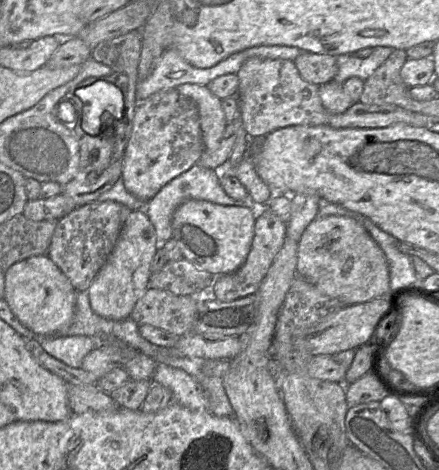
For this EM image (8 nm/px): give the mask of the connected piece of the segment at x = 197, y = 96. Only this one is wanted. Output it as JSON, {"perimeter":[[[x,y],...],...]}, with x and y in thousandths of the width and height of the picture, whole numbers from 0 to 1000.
{"perimeter":[[[419,179],[401,191],[449,226],[465,315],[492,319],[519,266],[503,213],[467,181]]]}

